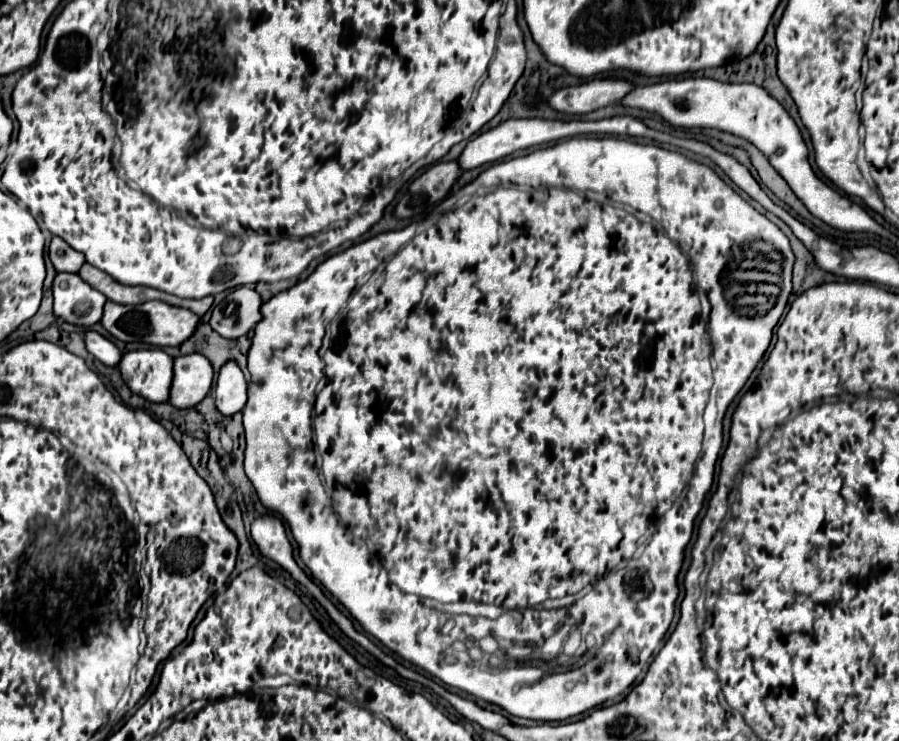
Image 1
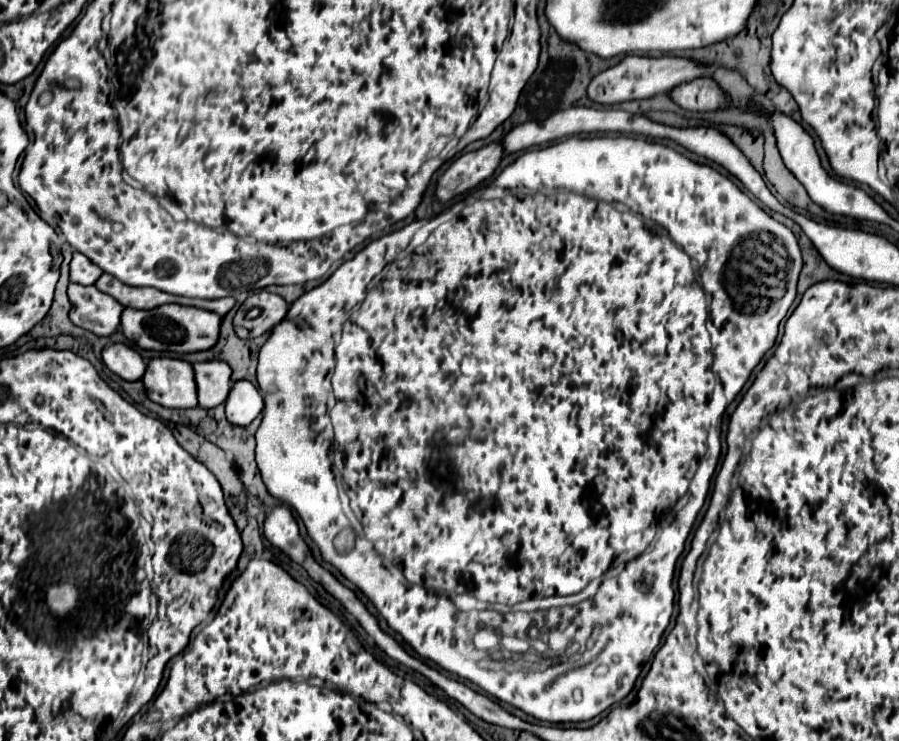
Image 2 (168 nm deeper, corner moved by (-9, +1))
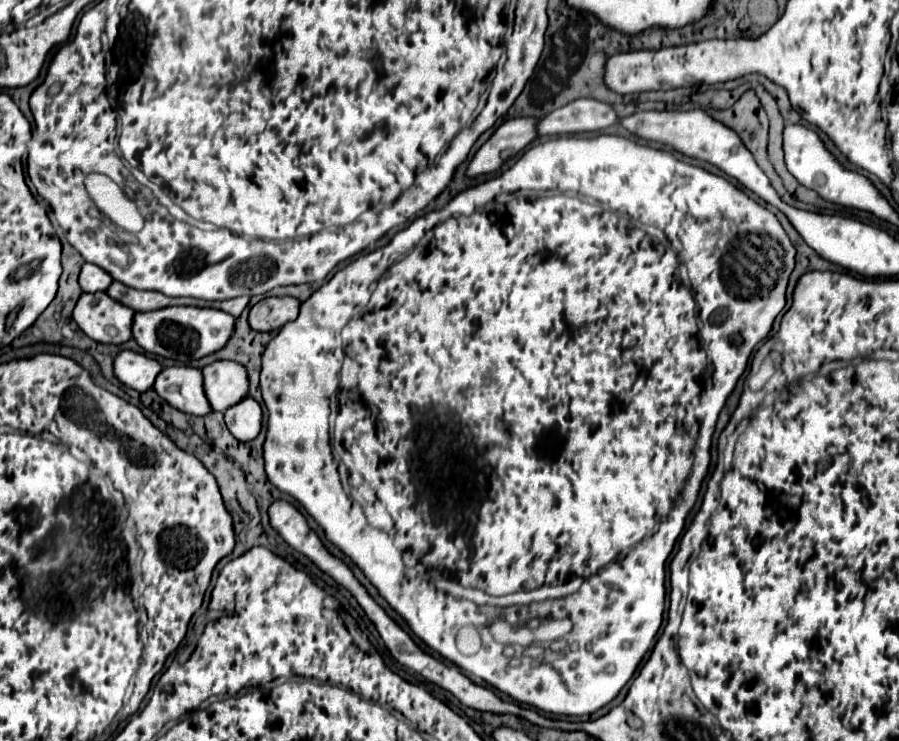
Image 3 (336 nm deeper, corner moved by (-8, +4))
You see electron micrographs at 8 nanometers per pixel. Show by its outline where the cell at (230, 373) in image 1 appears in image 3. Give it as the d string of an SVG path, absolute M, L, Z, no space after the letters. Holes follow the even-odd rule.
M246 396L246 400L240 400L238 404L230 406L230 410L224 412L224 422L234 438L238 438L240 442L250 442L260 432L262 424L260 404L252 396Z

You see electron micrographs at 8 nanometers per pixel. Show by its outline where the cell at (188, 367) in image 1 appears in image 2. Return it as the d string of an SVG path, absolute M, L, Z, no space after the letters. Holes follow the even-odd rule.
M203 361L195 363L195 381L199 393L199 407L211 409L225 403L231 391L231 367L223 361Z

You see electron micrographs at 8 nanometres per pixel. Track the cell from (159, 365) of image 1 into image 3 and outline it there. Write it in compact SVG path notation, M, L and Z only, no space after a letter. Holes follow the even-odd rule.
M194 366L164 368L154 382L154 390L170 406L186 414L204 416L210 412L210 404L202 388L202 372Z

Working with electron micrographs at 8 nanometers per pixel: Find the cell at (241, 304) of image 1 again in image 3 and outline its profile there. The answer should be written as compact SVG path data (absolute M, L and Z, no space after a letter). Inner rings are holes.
M270 296L270 298L264 298L250 308L248 324L250 324L250 328L254 328L258 332L278 330L286 322L296 320L298 308L300 308L300 302L296 298L290 298L290 296L274 298L274 296Z

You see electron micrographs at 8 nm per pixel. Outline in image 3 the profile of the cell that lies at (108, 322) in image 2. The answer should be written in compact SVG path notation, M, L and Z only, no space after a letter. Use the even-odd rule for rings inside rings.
M82 292L78 304L74 306L74 322L96 342L102 344L122 344L132 332L134 310L110 300L106 292Z

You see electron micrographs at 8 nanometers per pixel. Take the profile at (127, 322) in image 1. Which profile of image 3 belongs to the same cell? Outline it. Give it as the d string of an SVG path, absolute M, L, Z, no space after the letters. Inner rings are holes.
M170 306L154 312L136 312L132 338L150 354L172 358L178 362L192 362L220 350L234 332L234 320L234 316L214 308Z

